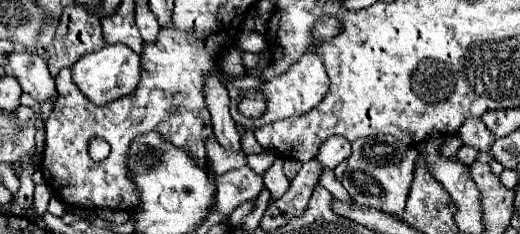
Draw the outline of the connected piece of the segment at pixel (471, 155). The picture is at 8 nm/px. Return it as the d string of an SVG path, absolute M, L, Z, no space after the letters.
M462 146L456 156L458 156L458 160L462 160L464 164L472 166L472 164L478 160L478 154L480 154L480 152L478 152L476 148L472 148L472 146L470 146L470 148L468 148L468 146Z

